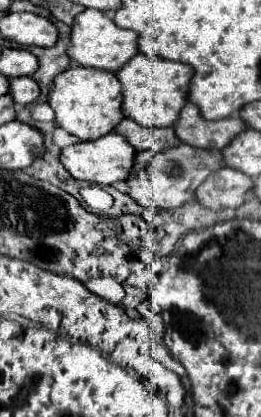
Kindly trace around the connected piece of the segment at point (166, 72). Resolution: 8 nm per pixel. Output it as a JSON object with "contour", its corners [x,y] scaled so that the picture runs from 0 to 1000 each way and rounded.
{"contour":[[[540,125],[517,129],[456,173],[448,187],[471,206],[471,245],[464,264],[471,278],[517,288],[556,307],[632,307],[663,302],[686,283],[693,254],[716,245],[716,216],[732,192],[732,158],[655,144],[609,144],[548,134]]]}

